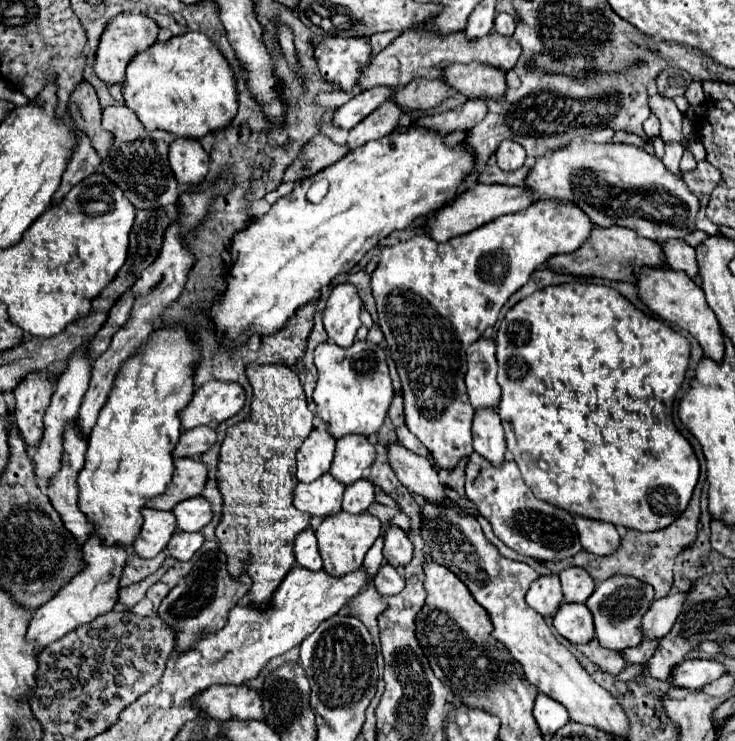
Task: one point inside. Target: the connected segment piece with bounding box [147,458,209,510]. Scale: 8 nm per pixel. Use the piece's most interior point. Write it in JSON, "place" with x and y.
{"place":[190,476]}

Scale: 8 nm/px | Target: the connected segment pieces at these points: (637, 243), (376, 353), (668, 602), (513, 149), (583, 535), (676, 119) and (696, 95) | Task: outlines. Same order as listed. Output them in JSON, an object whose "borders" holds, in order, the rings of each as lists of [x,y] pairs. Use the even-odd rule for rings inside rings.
{"borders":[[[[609,226],[609,228],[593,228],[591,236],[571,254],[559,254],[549,260],[555,272],[567,272],[573,276],[597,276],[609,280],[625,280],[635,282],[635,268],[669,268],[667,256],[657,242],[641,238],[639,234],[631,232],[623,226]]],[[[355,340],[349,348],[341,348],[335,342],[323,342],[315,348],[315,366],[317,366],[317,386],[313,400],[317,404],[317,416],[319,422],[329,424],[329,432],[335,438],[347,436],[347,434],[377,434],[379,428],[383,426],[391,400],[395,396],[391,376],[389,376],[389,366],[387,366],[387,348],[381,344],[373,344],[369,340]]],[[[677,592],[655,600],[643,616],[643,636],[663,638],[673,628],[687,596],[687,592]]],[[[503,140],[495,152],[495,160],[503,170],[517,170],[525,164],[525,150],[513,140]]],[[[575,516],[575,526],[577,526],[577,534],[579,534],[583,550],[597,556],[607,556],[617,550],[621,538],[613,524]]],[[[651,96],[649,98],[649,106],[651,112],[657,114],[657,118],[661,120],[661,138],[665,142],[679,142],[683,144],[683,118],[685,114],[675,106],[675,102],[671,98],[663,98],[663,96]]],[[[692,82],[689,85],[689,88],[687,88],[685,97],[687,98],[691,106],[696,106],[699,105],[700,103],[703,103],[706,97],[704,94],[702,84],[700,82]]]]}

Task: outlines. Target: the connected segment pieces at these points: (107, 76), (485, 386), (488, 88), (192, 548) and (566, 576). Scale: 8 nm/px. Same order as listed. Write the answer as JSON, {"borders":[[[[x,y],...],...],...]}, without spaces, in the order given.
{"borders":[[[[133,12],[119,14],[115,20],[111,20],[111,24],[107,24],[107,28],[105,28],[103,36],[101,36],[97,58],[95,58],[95,74],[107,84],[123,82],[127,64],[133,60],[135,54],[139,54],[141,50],[145,50],[151,44],[155,44],[157,42],[157,34],[159,34],[159,26],[149,16],[133,14]]],[[[481,336],[467,350],[467,394],[473,408],[493,408],[497,410],[501,388],[497,384],[497,360],[495,360],[495,340]]],[[[453,64],[445,70],[447,84],[469,98],[503,98],[505,96],[505,70],[489,64]]],[[[175,532],[167,550],[177,560],[189,560],[203,546],[203,542],[205,538],[201,532]]],[[[579,566],[565,568],[563,572],[559,572],[559,578],[561,578],[565,602],[585,602],[595,590],[595,580],[589,576],[585,568]]]]}

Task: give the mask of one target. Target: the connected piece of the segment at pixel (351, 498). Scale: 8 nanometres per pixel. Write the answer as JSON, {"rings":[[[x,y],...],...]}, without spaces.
{"rings":[[[361,478],[345,488],[343,510],[347,510],[349,514],[361,514],[371,506],[373,500],[375,500],[375,484]]]}

